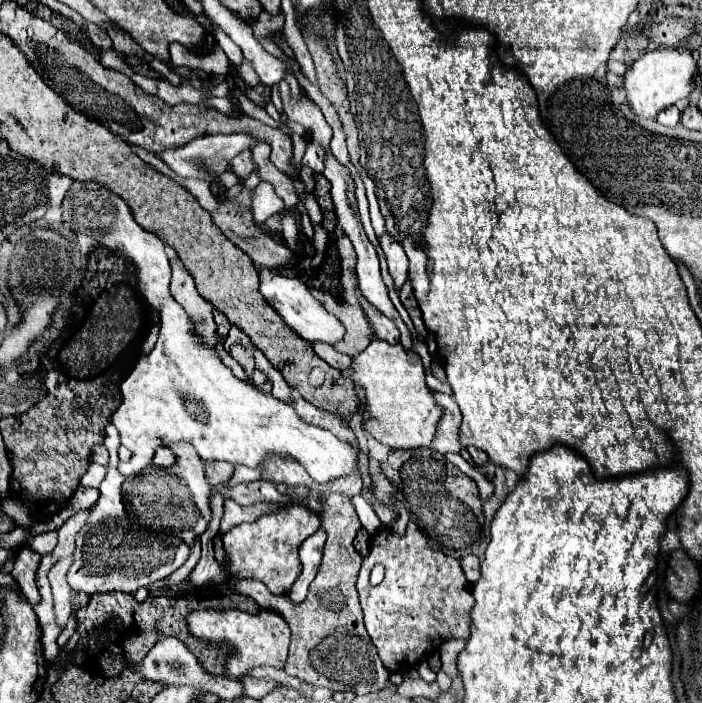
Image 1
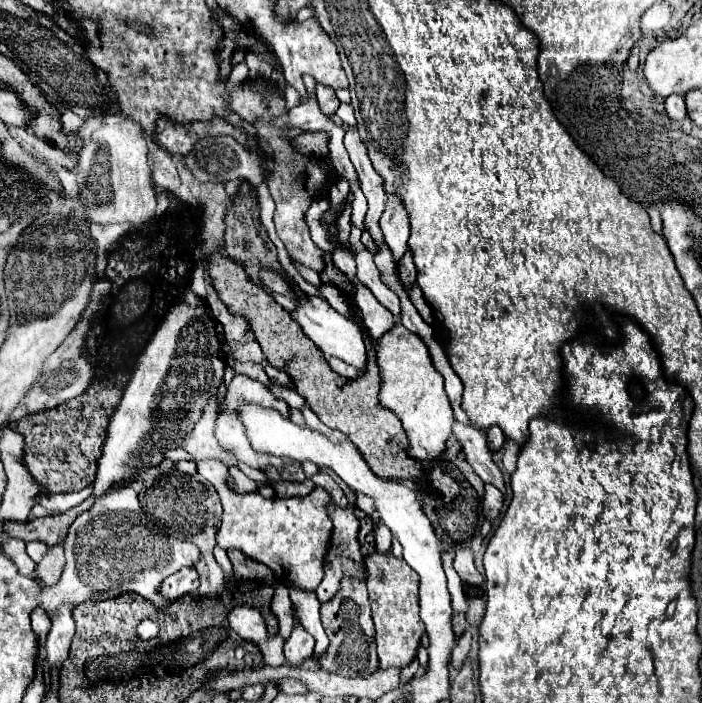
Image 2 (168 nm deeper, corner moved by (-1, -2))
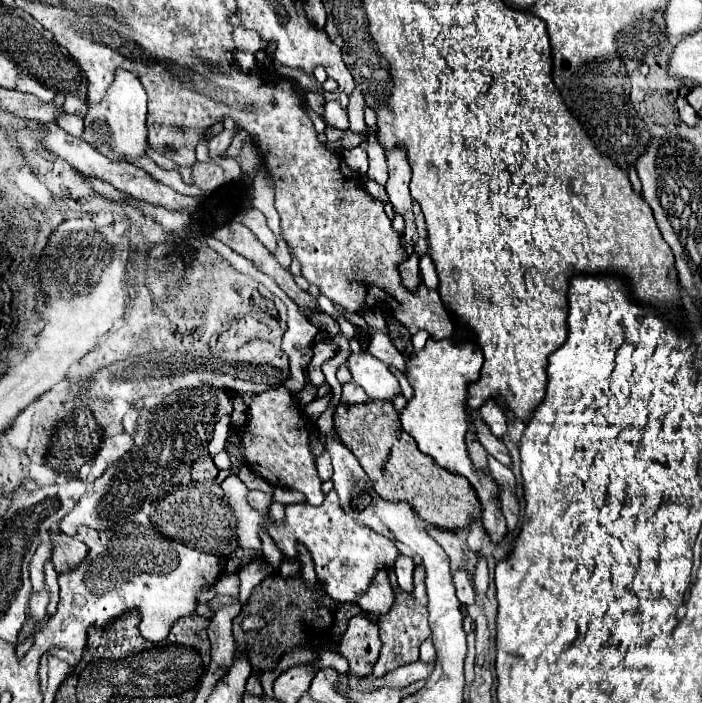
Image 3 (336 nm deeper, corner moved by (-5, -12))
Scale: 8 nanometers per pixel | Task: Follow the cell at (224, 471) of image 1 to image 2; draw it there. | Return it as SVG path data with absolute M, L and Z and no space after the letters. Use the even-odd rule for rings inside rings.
M237 466L229 468L229 486L235 492L257 492L259 490L259 484L251 480L249 476L245 476Z

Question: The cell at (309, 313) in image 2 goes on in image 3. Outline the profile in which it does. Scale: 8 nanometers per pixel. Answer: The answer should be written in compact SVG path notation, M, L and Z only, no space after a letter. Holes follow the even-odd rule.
M367 350L351 352L347 360L347 368L353 380L367 392L373 400L391 400L401 392L397 378L389 372L389 368L371 356Z

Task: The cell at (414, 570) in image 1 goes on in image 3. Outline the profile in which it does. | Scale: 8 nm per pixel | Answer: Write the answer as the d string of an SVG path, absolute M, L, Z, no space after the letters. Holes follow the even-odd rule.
M421 566L415 568L413 574L413 592L401 592L395 588L395 602L387 614L379 616L379 638L383 642L381 656L373 668L373 678L381 678L385 672L391 672L403 664L411 664L419 658L419 646L431 636L427 624L427 610L425 610L425 572Z

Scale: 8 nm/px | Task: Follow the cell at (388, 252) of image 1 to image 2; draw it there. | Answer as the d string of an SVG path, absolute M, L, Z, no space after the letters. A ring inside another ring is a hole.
M387 194L385 212L381 214L379 228L385 236L387 246L393 252L395 260L401 260L401 256L407 250L407 240L409 240L411 228L409 228L409 212L397 194Z

